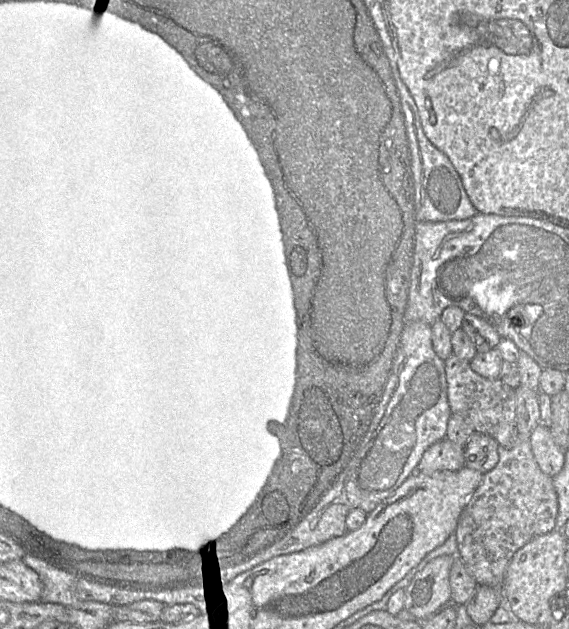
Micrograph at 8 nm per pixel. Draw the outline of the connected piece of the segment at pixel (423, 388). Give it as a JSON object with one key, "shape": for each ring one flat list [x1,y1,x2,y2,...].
{"shape":[[422,321,405,322,395,363,376,415,365,439,333,487,326,493,312,512,287,536,251,560,235,566,199,585,177,590,150,592,133,591,100,585,98,583,90,583,85,580,78,580,76,587,77,597,80,601,104,603,112,606,129,606,141,601,157,601,167,607,176,605,199,606,228,586,240,574,274,557,300,552,313,546,323,544,330,539,344,535,348,531,346,527,346,518,350,511,353,509,361,509,367,514,371,513,380,503,390,497,391,494,412,475,412,473,417,471,417,466,424,452,434,443,446,438,447,425,451,415,452,412,447,397,445,361,434,351,431,325]]}

